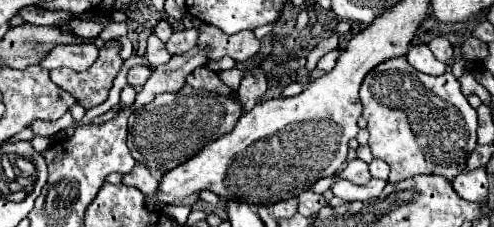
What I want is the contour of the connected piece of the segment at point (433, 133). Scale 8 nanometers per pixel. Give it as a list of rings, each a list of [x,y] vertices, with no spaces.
[[[393,57],[383,61],[371,73],[365,75],[361,83],[361,103],[363,119],[367,121],[371,153],[391,167],[391,183],[409,179],[419,173],[441,175],[451,181],[467,169],[467,157],[477,147],[477,113],[467,103],[461,85],[453,73],[443,73],[439,77],[425,75],[413,69],[405,57]]]

